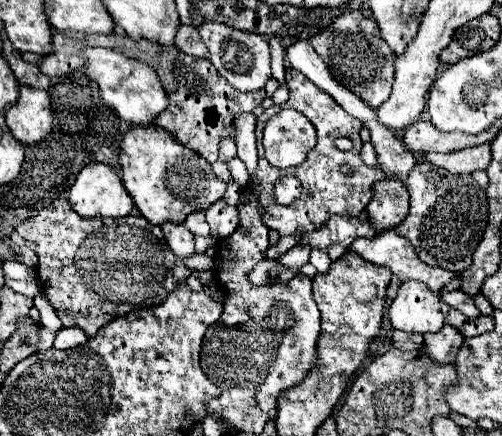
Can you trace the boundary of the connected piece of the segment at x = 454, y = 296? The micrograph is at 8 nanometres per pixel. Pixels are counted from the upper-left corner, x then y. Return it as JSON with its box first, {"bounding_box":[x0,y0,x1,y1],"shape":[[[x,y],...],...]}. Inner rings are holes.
{"bounding_box":[442,289,480,317],"shape":[[[458,289],[458,291],[450,291],[450,293],[442,295],[442,301],[446,301],[450,307],[454,307],[454,309],[462,311],[464,315],[470,315],[470,317],[474,317],[474,315],[480,315],[478,307],[474,305],[474,299],[472,299],[472,295],[468,295],[468,293],[460,291],[460,289]]]}

